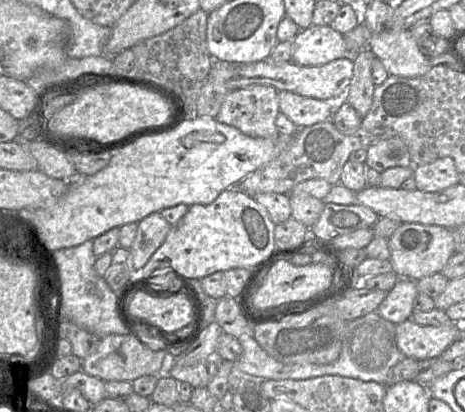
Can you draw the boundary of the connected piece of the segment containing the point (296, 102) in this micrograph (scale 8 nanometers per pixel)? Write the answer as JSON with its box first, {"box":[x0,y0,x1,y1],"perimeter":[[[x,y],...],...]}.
{"box":[278,90,335,128],"perimeter":[[[282,90],[278,93],[280,112],[298,128],[330,120],[335,104],[330,101],[306,97]]]}

